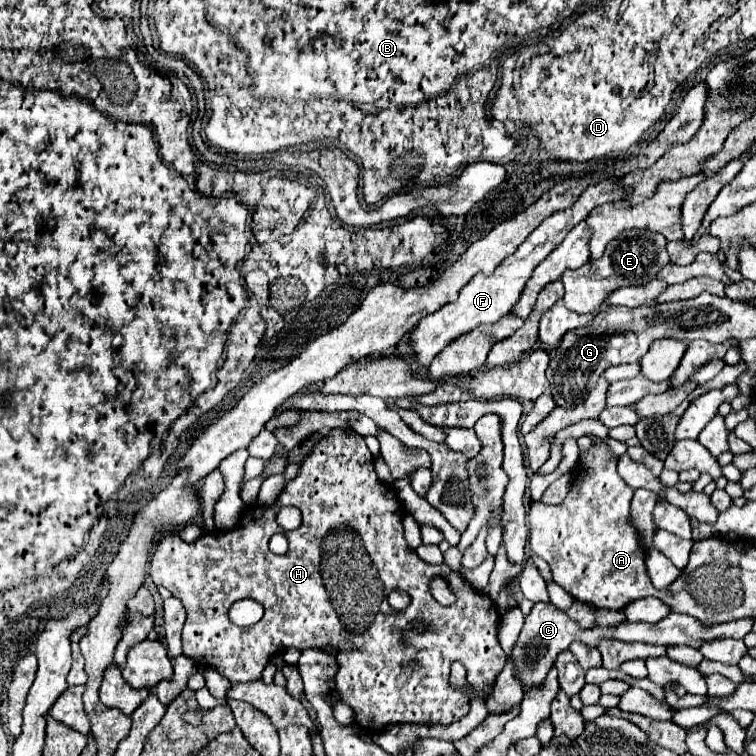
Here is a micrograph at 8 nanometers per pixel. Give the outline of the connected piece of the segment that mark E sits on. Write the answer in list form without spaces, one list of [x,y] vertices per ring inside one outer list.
[[[641,229],[623,231],[619,237],[615,237],[613,241],[607,243],[601,259],[589,261],[577,271],[567,269],[563,273],[563,277],[561,277],[561,281],[565,285],[563,303],[567,305],[567,309],[577,311],[577,313],[597,313],[599,307],[607,301],[609,293],[621,289],[621,287],[627,287],[627,285],[649,283],[651,279],[655,279],[659,269],[669,263],[665,243],[667,243],[665,237],[659,233],[653,233],[653,231],[641,231]]]

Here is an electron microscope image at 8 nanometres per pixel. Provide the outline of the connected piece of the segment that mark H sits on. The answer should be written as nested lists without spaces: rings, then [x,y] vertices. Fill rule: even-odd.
[[[331,429],[329,435],[325,435],[315,447],[313,451],[309,453],[309,457],[301,463],[301,471],[299,475],[289,481],[283,489],[283,493],[279,495],[279,499],[265,507],[265,505],[249,505],[249,509],[243,511],[243,517],[239,521],[239,525],[235,529],[231,529],[231,533],[207,533],[203,535],[201,539],[193,541],[193,543],[187,543],[183,539],[179,539],[177,535],[169,535],[169,537],[163,537],[151,557],[151,579],[155,585],[163,585],[167,587],[173,597],[179,597],[183,601],[183,607],[187,611],[187,621],[183,625],[183,655],[191,657],[197,665],[205,667],[215,667],[221,675],[225,675],[231,683],[237,683],[237,681],[255,681],[255,679],[261,679],[261,673],[265,669],[265,665],[269,663],[271,655],[287,649],[287,647],[297,647],[297,649],[309,649],[309,647],[337,647],[337,663],[339,663],[339,671],[335,677],[335,683],[337,693],[339,693],[339,699],[343,703],[347,703],[353,713],[355,713],[355,725],[357,727],[363,727],[363,731],[369,731],[369,733],[375,733],[375,731],[381,731],[389,725],[399,725],[399,723],[409,723],[409,725],[449,725],[449,723],[455,723],[459,721],[463,715],[467,715],[469,711],[469,701],[465,695],[461,695],[459,691],[453,691],[453,687],[449,685],[449,669],[451,669],[451,663],[457,659],[459,663],[463,663],[463,667],[467,669],[467,681],[469,685],[473,685],[475,689],[479,691],[485,691],[489,693],[495,685],[495,679],[497,675],[501,673],[503,665],[505,665],[505,659],[507,655],[503,653],[499,641],[497,641],[497,627],[499,627],[499,611],[495,609],[495,603],[481,591],[473,591],[469,585],[463,583],[463,577],[455,571],[451,571],[447,565],[427,565],[423,563],[415,551],[411,551],[407,547],[407,541],[403,537],[403,525],[401,525],[401,519],[403,519],[403,505],[399,503],[397,499],[397,491],[393,489],[393,485],[387,485],[383,483],[375,469],[373,469],[373,457],[371,457],[371,451],[367,449],[365,441],[363,441],[363,435],[357,435],[357,433],[345,433],[341,429]],[[281,505],[295,505],[301,513],[303,513],[303,523],[299,529],[295,531],[285,531],[283,527],[279,527],[277,523],[277,511],[281,509]],[[273,533],[283,533],[287,539],[289,539],[289,551],[285,555],[275,555],[271,549],[269,549],[269,537]],[[435,577],[443,577],[451,591],[455,593],[457,601],[449,607],[443,607],[439,605],[433,595],[431,595],[431,581]],[[391,591],[403,591],[411,597],[411,603],[407,609],[403,611],[397,611],[393,609],[389,603],[387,603],[387,595]],[[237,599],[255,599],[259,601],[263,607],[265,607],[265,615],[263,619],[257,623],[257,625],[251,625],[251,627],[237,627],[229,621],[229,607],[237,601]]]

